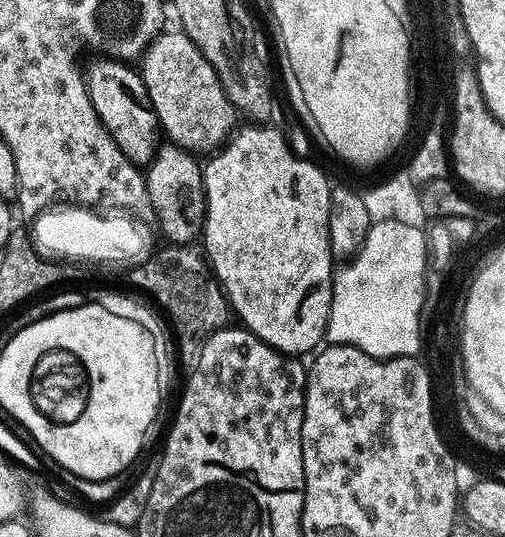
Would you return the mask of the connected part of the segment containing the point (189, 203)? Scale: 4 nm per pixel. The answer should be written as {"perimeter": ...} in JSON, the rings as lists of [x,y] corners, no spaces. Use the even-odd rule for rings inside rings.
{"perimeter":[[[174,144],[160,145],[150,162],[145,167],[145,177],[149,188],[149,200],[153,200],[155,222],[161,233],[171,244],[191,244],[200,237],[203,220],[207,216],[207,204],[203,197],[203,169],[200,163],[195,163],[196,155],[189,150],[183,150]]]}

